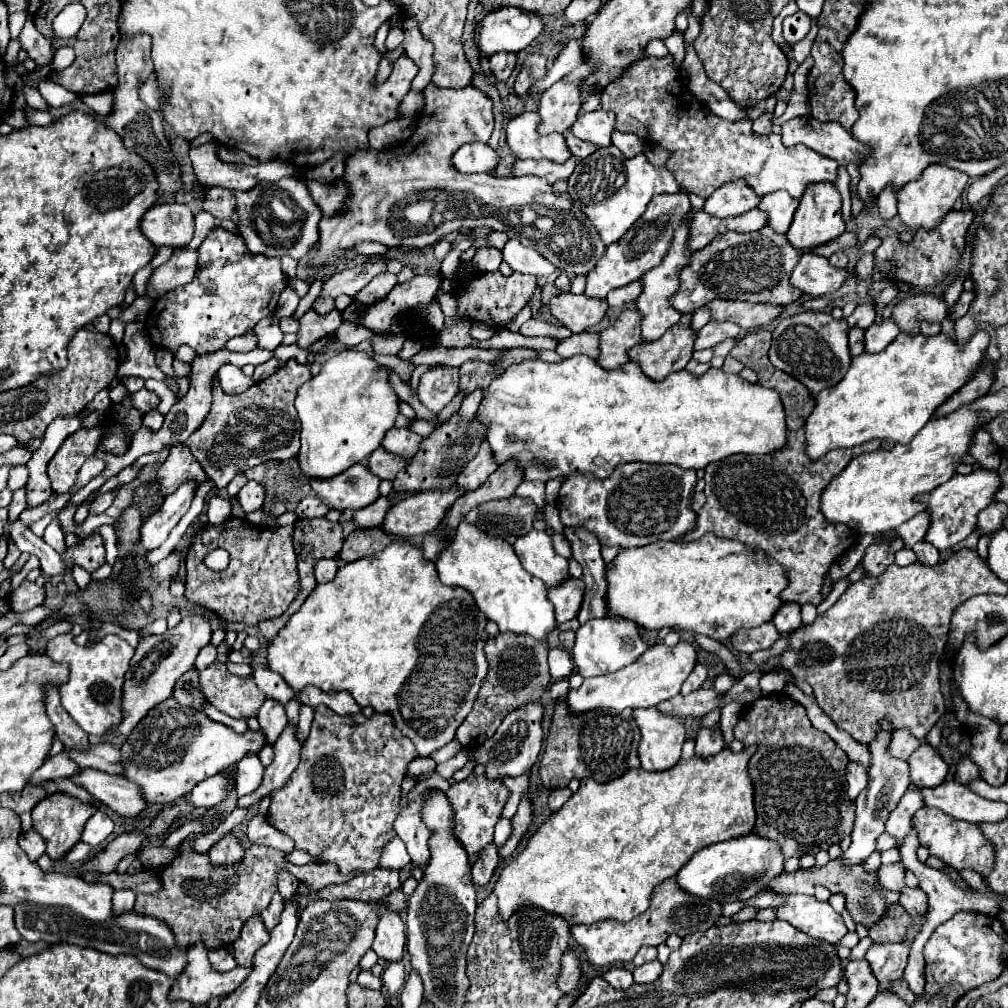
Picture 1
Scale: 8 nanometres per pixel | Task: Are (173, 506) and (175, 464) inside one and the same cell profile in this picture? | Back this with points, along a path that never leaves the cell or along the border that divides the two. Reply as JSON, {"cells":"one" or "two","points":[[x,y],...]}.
{"cells":"two","points":[[163,498],[175,493],[176,489],[179,489],[180,485],[186,481],[196,480],[198,485]]}

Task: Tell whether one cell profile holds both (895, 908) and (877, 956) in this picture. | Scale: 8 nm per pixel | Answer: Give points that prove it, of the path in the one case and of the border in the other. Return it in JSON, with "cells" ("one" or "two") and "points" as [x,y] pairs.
{"cells":"two","points":[[874,944],[884,944],[889,942],[901,941],[902,935],[905,933],[905,928],[909,926],[911,916]]}

